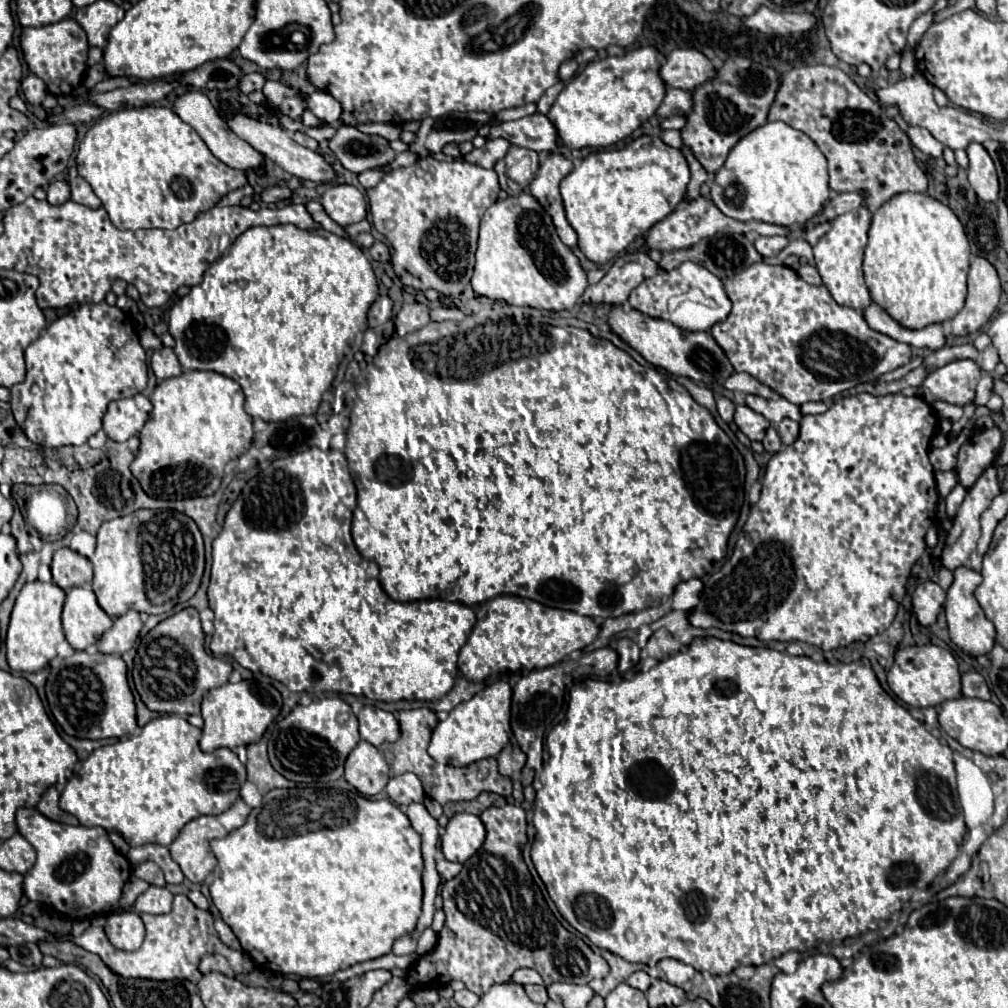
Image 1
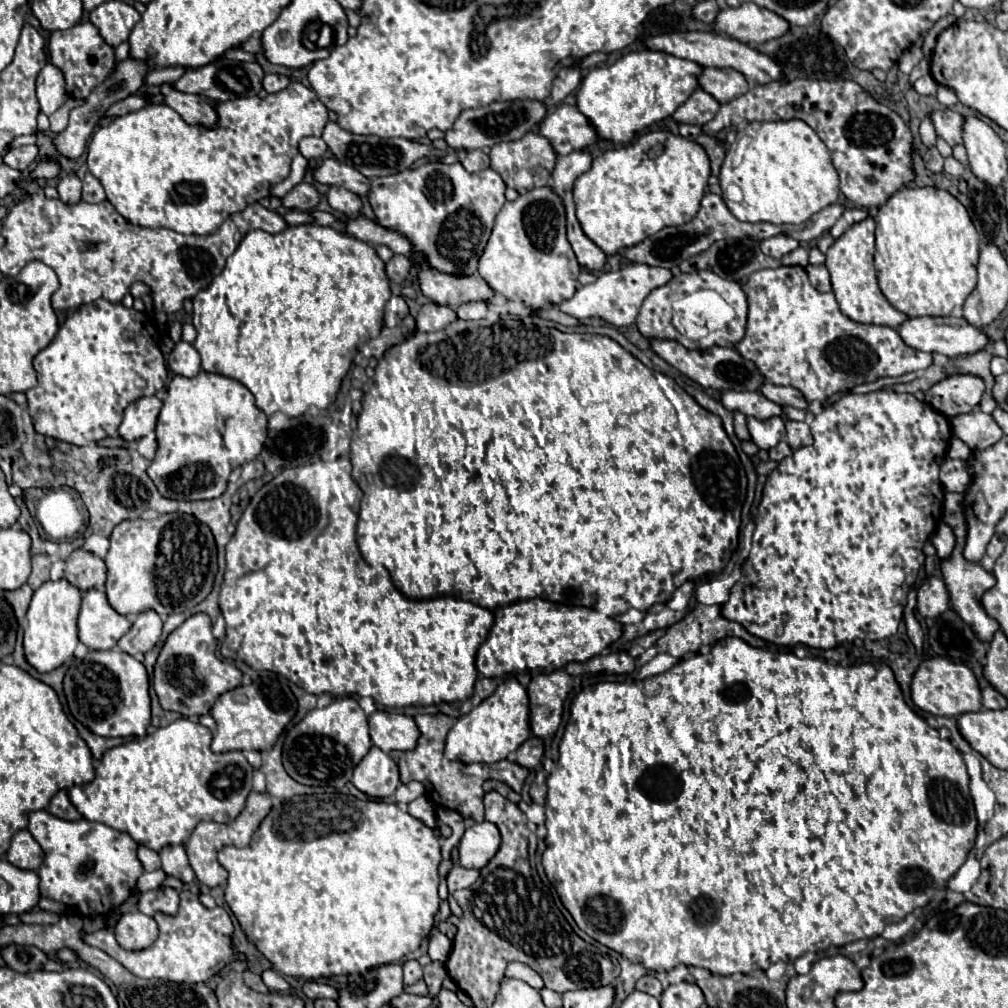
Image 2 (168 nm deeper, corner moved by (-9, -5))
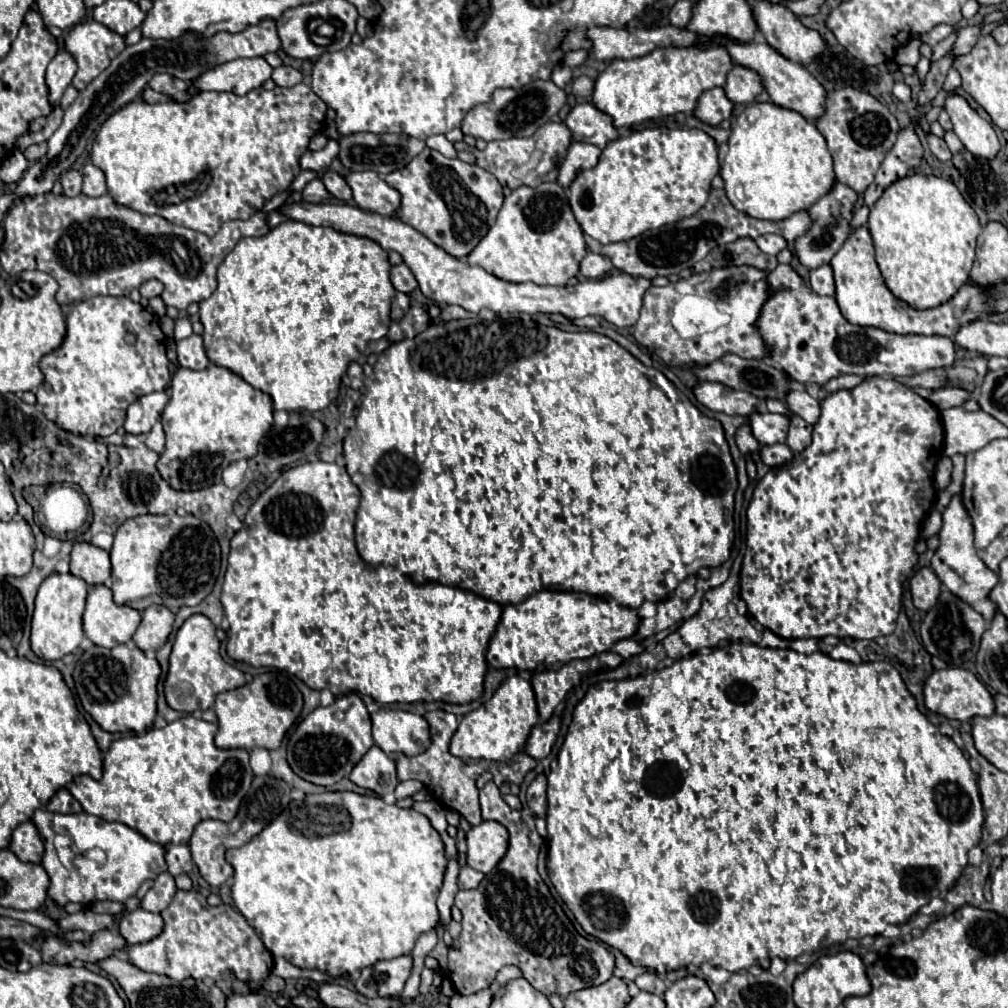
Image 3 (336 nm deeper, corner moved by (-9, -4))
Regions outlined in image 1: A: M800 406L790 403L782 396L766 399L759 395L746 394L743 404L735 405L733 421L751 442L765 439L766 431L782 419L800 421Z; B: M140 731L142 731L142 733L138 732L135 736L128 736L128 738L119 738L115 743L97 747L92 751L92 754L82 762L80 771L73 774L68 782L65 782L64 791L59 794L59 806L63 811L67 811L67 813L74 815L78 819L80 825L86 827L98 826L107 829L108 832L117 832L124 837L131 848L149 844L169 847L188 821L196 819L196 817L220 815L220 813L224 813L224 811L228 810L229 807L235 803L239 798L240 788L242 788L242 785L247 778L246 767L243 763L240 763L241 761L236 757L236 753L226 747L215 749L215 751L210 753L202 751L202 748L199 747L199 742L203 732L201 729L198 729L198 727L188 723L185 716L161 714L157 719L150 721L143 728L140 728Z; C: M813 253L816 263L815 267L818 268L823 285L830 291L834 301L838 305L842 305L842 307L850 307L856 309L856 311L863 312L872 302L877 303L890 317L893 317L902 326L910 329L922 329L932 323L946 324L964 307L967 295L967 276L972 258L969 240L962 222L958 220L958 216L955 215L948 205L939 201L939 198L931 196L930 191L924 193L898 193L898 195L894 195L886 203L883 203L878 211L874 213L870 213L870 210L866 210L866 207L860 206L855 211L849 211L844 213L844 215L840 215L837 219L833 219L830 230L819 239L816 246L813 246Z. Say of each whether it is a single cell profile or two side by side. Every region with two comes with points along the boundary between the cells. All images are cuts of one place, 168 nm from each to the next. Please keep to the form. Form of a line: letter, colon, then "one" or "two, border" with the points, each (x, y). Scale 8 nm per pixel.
A: two, border (743, 404), (745, 403), (773, 423)
B: one
C: two, border (873, 213), (866, 234), (862, 258), (864, 282), (873, 301)

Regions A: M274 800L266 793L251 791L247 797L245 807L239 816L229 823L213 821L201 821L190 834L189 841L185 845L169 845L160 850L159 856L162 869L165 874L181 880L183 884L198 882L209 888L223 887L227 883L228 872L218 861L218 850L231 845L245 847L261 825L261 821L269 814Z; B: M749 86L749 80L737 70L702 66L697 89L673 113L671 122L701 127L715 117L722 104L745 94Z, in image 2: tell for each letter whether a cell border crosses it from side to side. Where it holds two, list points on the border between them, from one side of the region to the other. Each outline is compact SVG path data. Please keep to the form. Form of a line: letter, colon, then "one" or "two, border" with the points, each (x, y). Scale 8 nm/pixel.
A: two, border (184, 845), (187, 861), (197, 881)
B: two, border (697, 87), (710, 93), (721, 105)

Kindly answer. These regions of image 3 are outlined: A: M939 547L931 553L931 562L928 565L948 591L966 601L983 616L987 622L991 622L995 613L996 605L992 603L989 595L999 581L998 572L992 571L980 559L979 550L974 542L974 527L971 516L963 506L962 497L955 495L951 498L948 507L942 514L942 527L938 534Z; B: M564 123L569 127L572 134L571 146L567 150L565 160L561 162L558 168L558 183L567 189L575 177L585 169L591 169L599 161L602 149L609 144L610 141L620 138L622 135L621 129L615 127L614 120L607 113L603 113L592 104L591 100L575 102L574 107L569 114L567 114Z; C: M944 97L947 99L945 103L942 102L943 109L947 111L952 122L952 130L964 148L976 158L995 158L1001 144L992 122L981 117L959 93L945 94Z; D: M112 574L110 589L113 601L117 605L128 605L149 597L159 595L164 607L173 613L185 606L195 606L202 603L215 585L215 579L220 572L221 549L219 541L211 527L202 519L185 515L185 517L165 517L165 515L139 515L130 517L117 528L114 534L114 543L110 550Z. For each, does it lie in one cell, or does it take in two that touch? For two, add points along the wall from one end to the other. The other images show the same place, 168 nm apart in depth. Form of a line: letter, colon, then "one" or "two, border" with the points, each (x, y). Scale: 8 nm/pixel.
A: one
B: two, border (572, 141), (591, 142), (601, 149)
C: one
D: one

